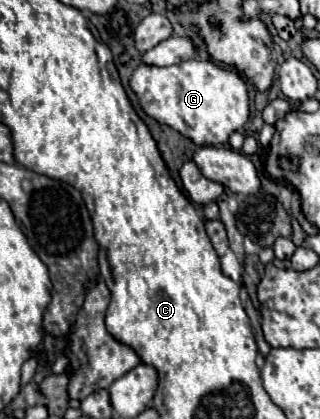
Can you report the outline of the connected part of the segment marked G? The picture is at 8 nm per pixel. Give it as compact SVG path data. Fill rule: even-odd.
M189 59L171 67L141 63L131 75L131 89L149 117L173 127L199 147L227 145L231 133L249 121L249 95L243 77L211 61Z

